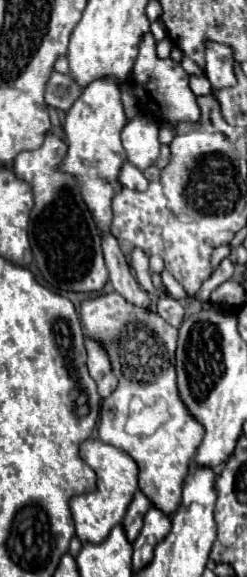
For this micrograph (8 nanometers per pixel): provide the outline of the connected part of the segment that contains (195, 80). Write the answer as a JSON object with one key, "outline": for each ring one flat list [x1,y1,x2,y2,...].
{"outline":[[192,75,192,79,190,79,190,87,192,87,192,91,194,91,198,97,200,97,200,95,210,95,210,93,212,93,210,81,204,79,204,77,196,77,196,75]]}

